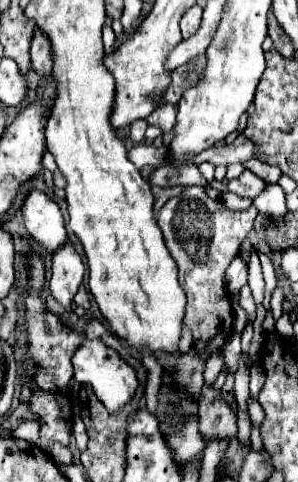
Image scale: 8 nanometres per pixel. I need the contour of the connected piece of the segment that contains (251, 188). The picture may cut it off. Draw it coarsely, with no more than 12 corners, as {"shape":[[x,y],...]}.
{"shape":[[245,169],[227,191],[255,199],[265,181]]}

